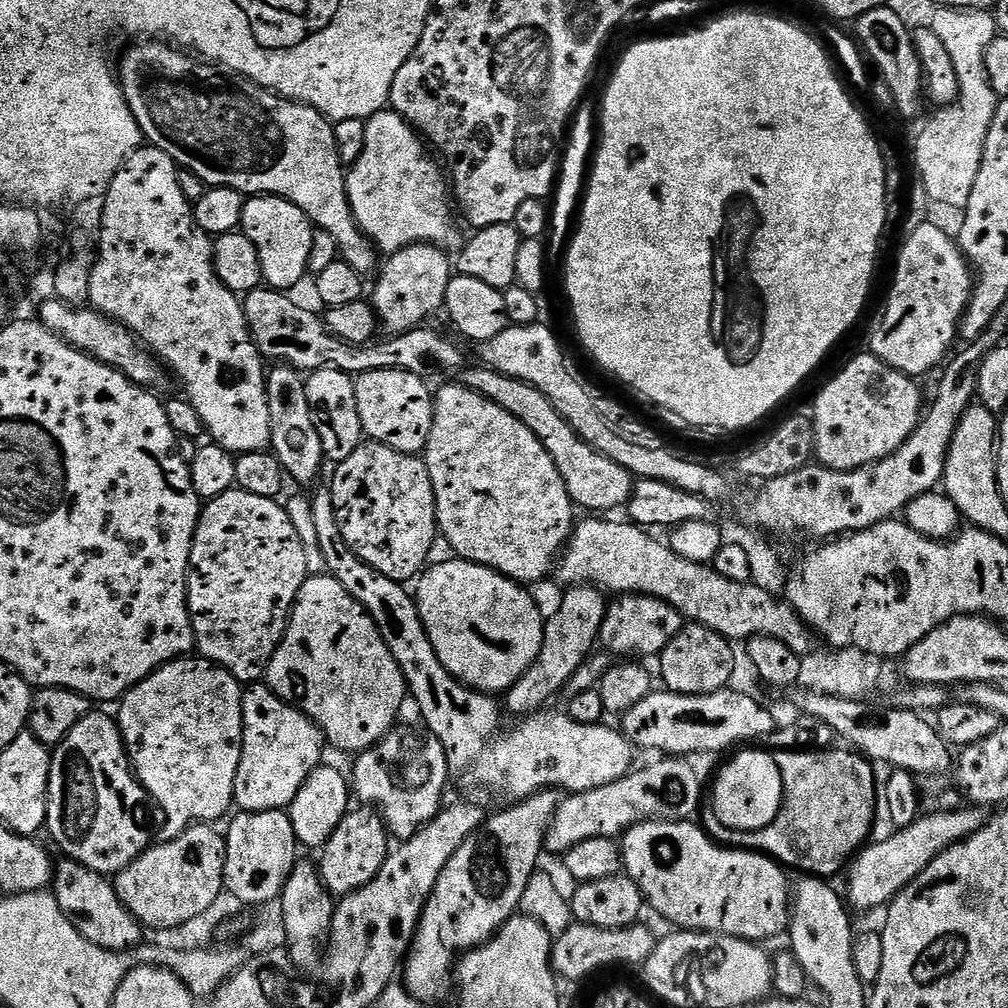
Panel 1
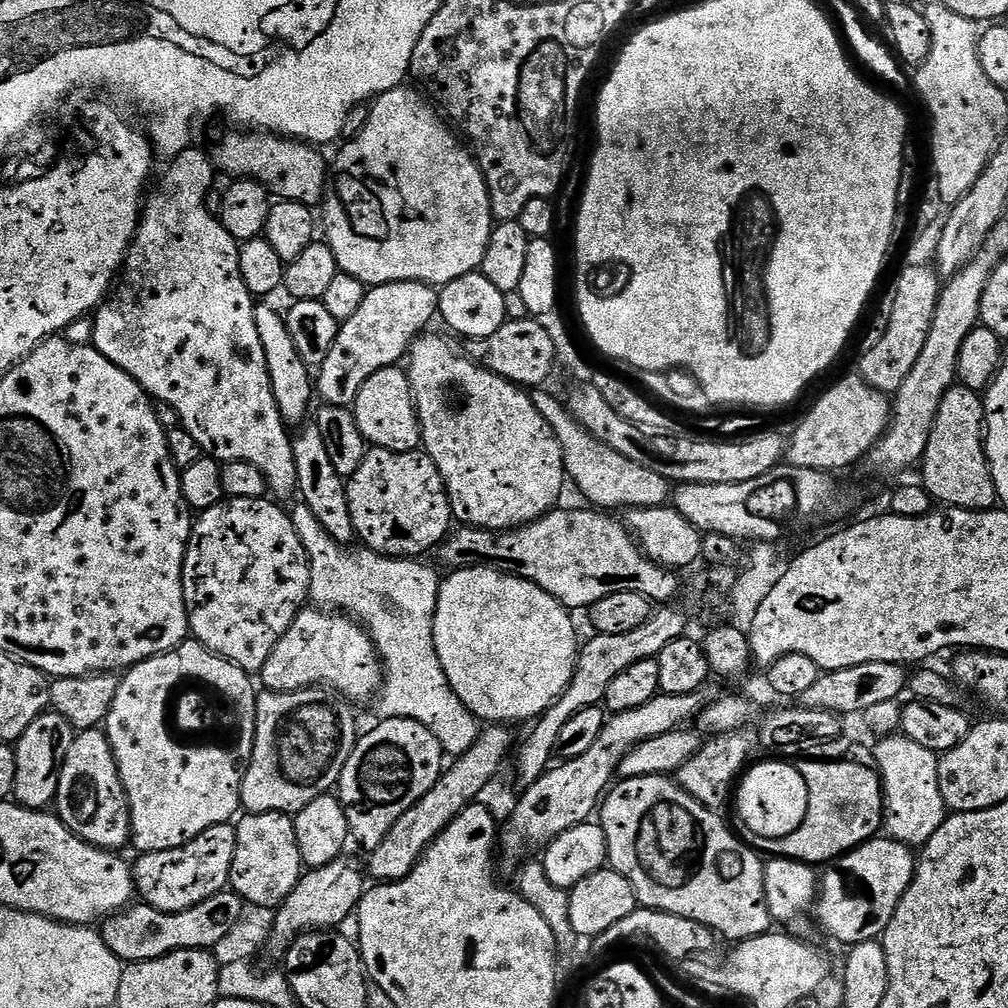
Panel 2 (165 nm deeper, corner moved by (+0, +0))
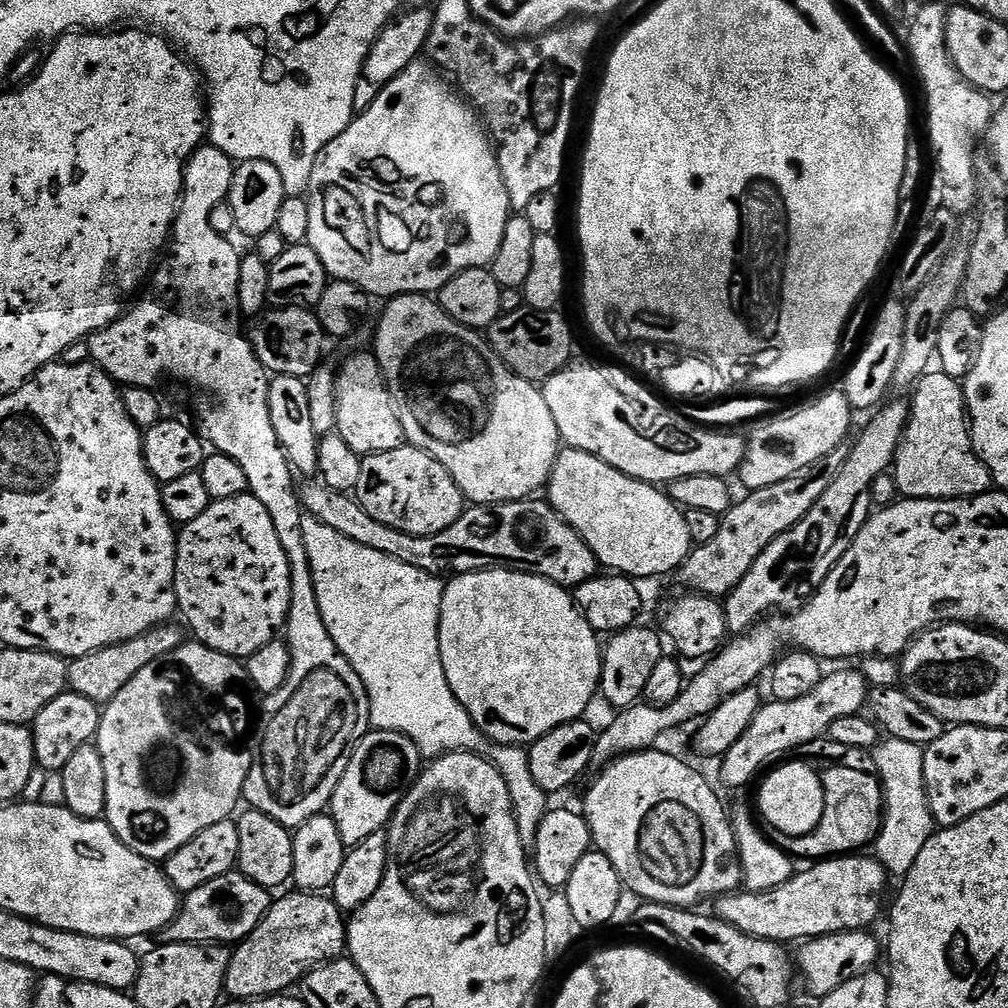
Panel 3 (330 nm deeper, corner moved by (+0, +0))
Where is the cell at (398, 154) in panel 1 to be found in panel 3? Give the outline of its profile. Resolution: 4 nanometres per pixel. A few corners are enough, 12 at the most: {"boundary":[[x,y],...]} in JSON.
{"boundary":[[417,58],[318,154],[307,243],[369,297],[488,268],[513,211]]}

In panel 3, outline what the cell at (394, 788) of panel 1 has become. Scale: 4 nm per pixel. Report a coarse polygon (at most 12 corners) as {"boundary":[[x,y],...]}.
{"boundary":[[370,730],[330,815],[345,849],[387,829],[420,777],[410,738]]}

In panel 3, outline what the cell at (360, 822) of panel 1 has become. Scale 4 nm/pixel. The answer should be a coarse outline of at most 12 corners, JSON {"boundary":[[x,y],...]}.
{"boundary":[[324,894],[275,901],[228,961],[233,1001],[289,991],[346,952]]}

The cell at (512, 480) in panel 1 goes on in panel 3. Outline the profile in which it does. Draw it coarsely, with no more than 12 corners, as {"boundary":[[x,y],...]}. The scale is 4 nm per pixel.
{"boundary":[[424,294],[374,355],[411,447],[473,505],[545,487],[543,391]]}

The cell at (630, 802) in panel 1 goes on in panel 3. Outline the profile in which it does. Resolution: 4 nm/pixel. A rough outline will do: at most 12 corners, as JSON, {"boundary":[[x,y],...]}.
{"boundary":[[829,671],[794,702],[761,703],[719,761],[744,788],[867,705],[863,671]]}

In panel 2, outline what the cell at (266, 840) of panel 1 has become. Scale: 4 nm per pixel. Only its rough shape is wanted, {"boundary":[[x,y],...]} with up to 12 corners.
{"boundary":[[282,812],[235,825],[231,891],[275,910],[302,875]]}

